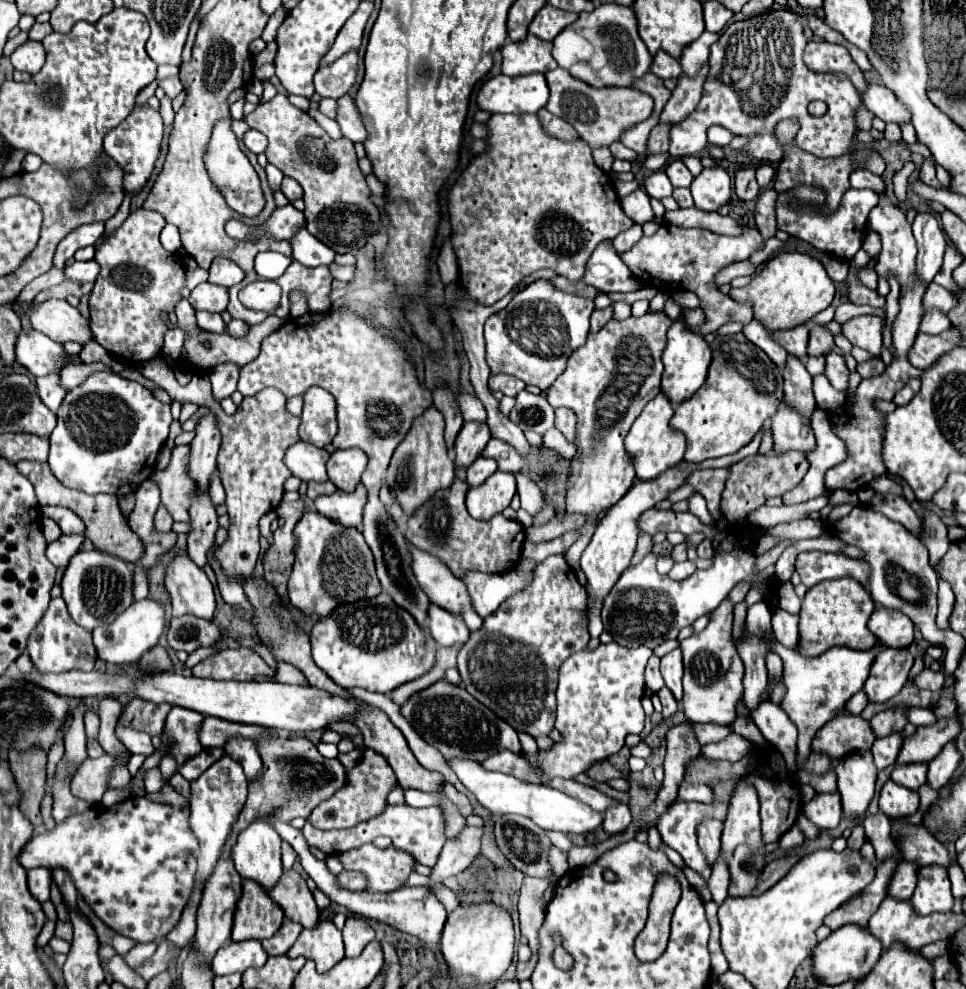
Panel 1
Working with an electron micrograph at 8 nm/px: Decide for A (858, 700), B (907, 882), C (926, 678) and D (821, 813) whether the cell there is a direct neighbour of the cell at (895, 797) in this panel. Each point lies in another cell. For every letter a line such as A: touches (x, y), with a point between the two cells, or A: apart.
A: apart
B: apart
C: apart
D: apart

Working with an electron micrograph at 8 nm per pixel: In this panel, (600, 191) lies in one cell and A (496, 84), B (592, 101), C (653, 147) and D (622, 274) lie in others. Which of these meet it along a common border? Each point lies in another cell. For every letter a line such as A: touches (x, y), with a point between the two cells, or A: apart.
A: touches (514, 113)
B: touches (585, 141)
C: apart
D: touches (590, 256)

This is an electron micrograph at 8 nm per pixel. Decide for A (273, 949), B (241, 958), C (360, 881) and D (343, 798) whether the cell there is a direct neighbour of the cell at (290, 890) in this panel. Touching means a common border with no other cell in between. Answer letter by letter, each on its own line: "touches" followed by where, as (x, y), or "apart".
A: touches (296, 922)
B: apart
C: apart
D: apart

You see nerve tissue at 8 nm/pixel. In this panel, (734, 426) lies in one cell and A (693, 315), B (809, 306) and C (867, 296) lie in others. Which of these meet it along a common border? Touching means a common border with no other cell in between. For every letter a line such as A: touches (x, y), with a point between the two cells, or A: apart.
A: apart
B: apart
C: apart

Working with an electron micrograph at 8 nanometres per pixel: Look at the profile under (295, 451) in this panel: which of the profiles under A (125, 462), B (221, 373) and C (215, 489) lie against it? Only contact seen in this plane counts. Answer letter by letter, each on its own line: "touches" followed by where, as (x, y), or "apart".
A: apart
B: apart
C: apart

